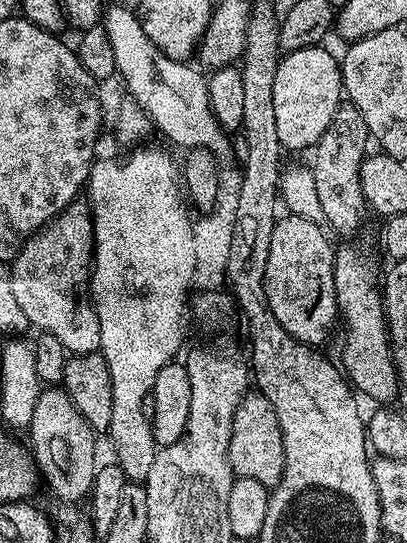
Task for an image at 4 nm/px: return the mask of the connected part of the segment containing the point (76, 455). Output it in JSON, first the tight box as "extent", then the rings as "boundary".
{"extent":[28,385,96,503],"boundary":[[[50,385],[39,390],[28,434],[28,450],[34,456],[41,482],[47,483],[51,493],[66,503],[74,503],[77,499],[85,500],[94,486],[96,432],[88,425],[88,421],[84,421],[84,417],[80,417],[80,411],[76,409],[76,405],[72,405],[72,397],[68,397],[61,386]]]}

